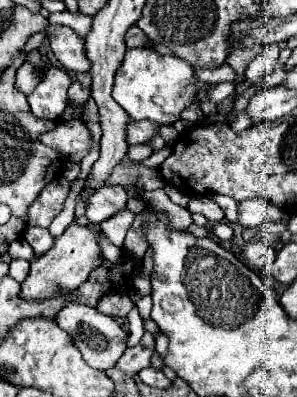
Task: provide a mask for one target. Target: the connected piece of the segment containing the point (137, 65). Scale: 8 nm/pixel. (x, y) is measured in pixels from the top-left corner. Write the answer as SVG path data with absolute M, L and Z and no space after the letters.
M148 47L126 51L114 83L116 103L134 121L148 119L158 125L172 125L174 121L178 121L182 109L194 101L196 91L198 91L198 81L194 83L192 65L174 55L160 55Z

